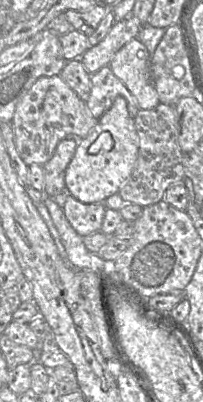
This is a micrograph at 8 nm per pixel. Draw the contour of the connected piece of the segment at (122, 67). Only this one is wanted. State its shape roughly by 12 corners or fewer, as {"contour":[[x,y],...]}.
{"contour":[[135,38],[108,65],[140,110],[160,104],[146,46]]}

